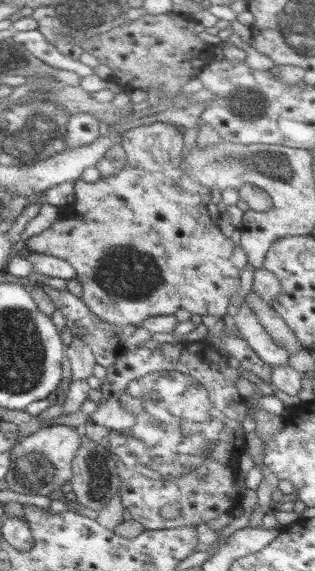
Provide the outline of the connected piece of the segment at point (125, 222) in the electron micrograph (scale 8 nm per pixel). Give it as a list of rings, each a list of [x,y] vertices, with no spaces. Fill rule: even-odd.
[[[154,122],[149,125],[131,125],[119,132],[119,145],[125,152],[126,162],[116,174],[112,176],[101,176],[96,182],[88,183],[82,179],[76,179],[72,187],[74,187],[74,202],[71,205],[64,206],[60,209],[58,220],[52,222],[47,229],[44,229],[39,234],[25,238],[21,245],[21,250],[29,253],[47,254],[51,257],[61,258],[72,265],[75,270],[75,279],[80,283],[81,296],[80,300],[83,304],[103,322],[112,325],[118,331],[126,325],[139,327],[140,324],[151,318],[152,316],[168,316],[174,315],[178,309],[184,309],[190,315],[198,315],[204,317],[222,317],[228,308],[228,297],[236,296],[238,292],[239,273],[246,266],[246,253],[239,244],[232,243],[230,239],[224,237],[218,226],[212,223],[207,208],[206,202],[210,202],[210,194],[212,191],[206,187],[202,187],[200,183],[196,183],[194,179],[188,177],[188,173],[180,167],[182,157],[183,142],[182,134],[175,129],[175,126],[168,123]]]

